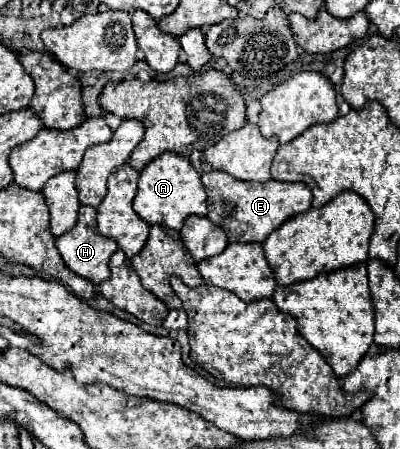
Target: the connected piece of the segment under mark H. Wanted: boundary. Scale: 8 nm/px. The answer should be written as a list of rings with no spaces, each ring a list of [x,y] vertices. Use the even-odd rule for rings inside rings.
[[[82,205],[80,211],[78,211],[78,221],[74,225],[72,231],[56,237],[56,247],[64,259],[64,263],[74,271],[78,273],[80,277],[92,281],[94,285],[100,285],[104,279],[110,277],[110,269],[108,269],[108,261],[112,257],[112,253],[118,249],[116,241],[110,239],[110,237],[104,237],[102,233],[98,233],[98,227],[96,227],[96,209],[94,207],[88,207],[88,205]]]

